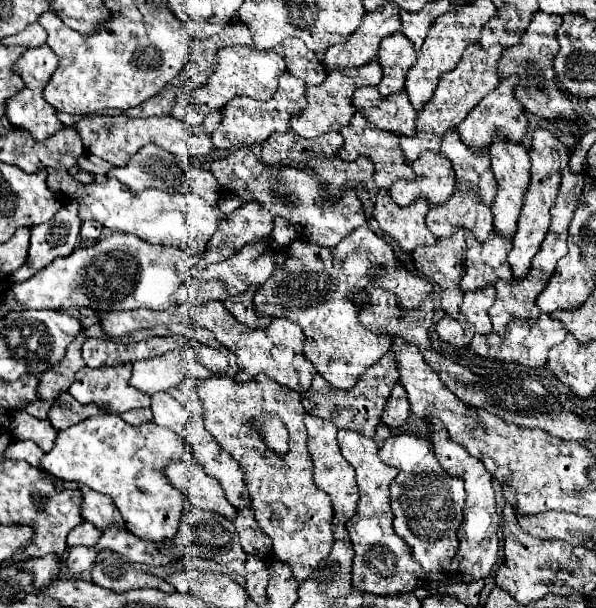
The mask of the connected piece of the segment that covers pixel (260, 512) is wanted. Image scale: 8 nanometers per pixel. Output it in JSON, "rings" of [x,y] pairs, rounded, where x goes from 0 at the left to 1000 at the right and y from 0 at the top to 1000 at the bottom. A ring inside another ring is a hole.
{"rings":[[[357,617],[334,637],[334,653],[344,666],[344,706],[364,722],[371,738],[378,738],[404,768],[411,781],[411,798],[421,814],[421,837],[428,844],[428,854],[435,867],[458,887],[458,913],[465,923],[478,923],[488,933],[492,949],[498,949],[502,959],[508,959],[535,929],[539,919],[552,913],[552,903],[559,896],[559,873],[555,873],[555,850],[559,834],[552,824],[552,814],[542,811],[525,798],[525,762],[515,742],[515,712],[512,699],[505,692],[512,673],[505,666],[505,650],[492,640],[482,640],[478,633],[468,633],[465,627],[431,617],[411,630],[391,627],[384,617]],[[428,683],[465,683],[478,696],[485,709],[485,742],[478,748],[458,745],[458,738],[448,735],[448,729],[438,722],[431,706],[421,699],[421,686]]]}

